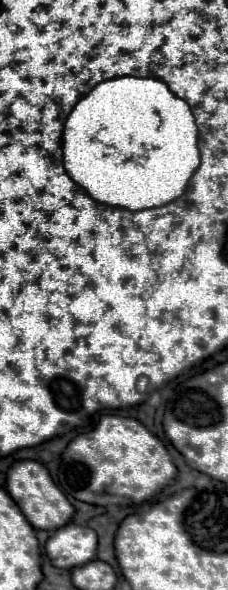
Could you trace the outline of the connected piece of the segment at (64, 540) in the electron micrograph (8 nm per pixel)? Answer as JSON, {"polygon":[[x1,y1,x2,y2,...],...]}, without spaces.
{"polygon":[[68,524,56,530,46,542,46,554,56,568,72,570,90,562,96,556,98,538,88,526]]}

